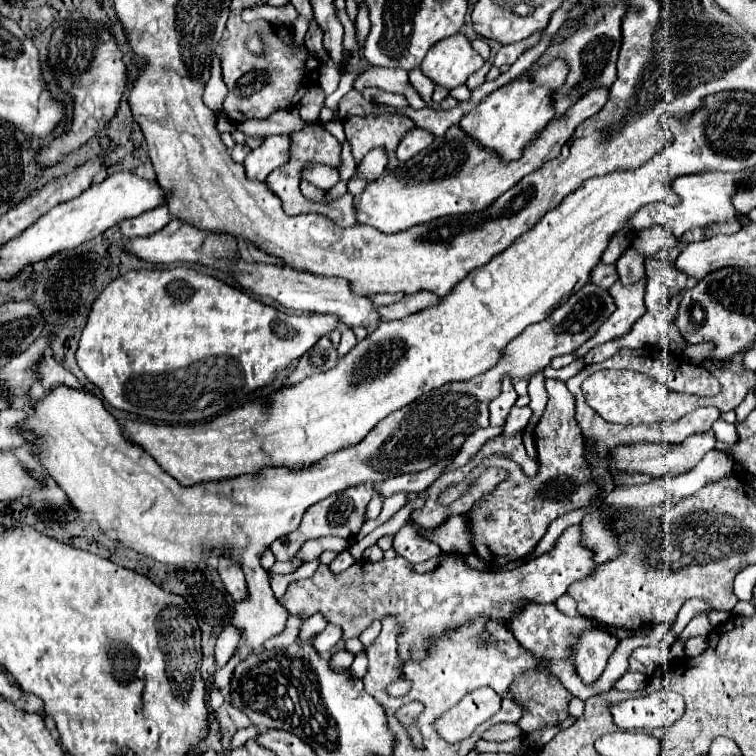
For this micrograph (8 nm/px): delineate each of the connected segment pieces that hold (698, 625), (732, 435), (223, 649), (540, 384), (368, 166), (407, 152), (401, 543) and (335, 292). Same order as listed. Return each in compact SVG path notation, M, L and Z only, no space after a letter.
M704 613L704 615L696 615L690 623L688 623L688 627L684 629L684 633L680 635L680 639L684 641L684 639L690 639L690 637L694 637L694 635L708 635L710 633L710 619L708 619L708 615Z
M722 417L714 421L714 427L712 429L714 429L714 435L716 435L718 441L724 441L724 443L736 441L736 427L732 423L724 421Z
M226 625L226 629L220 633L220 637L216 641L216 665L218 665L218 669L224 667L234 657L238 641L240 641L240 631L232 625Z
M536 371L532 375L532 379L528 379L530 385L528 385L528 395L530 395L530 407L534 411L532 415L532 423L538 423L538 419L542 417L542 411L546 407L546 401L548 401L548 393L546 393L546 387L544 387L544 373L542 371Z
M372 149L364 157L364 161L358 165L358 173L356 175L362 177L366 183L372 183L372 181L382 177L382 173L386 169L386 163L388 163L388 159L386 159L384 149Z
M416 127L416 129L408 131L408 133L402 137L400 145L398 145L398 151L396 151L398 159L400 159L402 163L408 161L408 159L412 159L412 157L418 155L422 149L426 149L426 147L432 143L432 139L434 139L432 133L428 133L426 129Z
M408 524L396 533L396 537L394 537L394 549L396 549L398 555L402 555L412 565L424 563L430 557L438 555L436 545L432 541L428 541L428 539L418 537L415 529Z
M240 259L236 263L234 271L236 271L234 279L242 287L246 287L258 295L268 295L288 309L340 315L342 323L348 327L376 329L382 321L382 317L378 313L378 305L366 295L356 295L352 291L352 287L348 285L348 281L344 281L340 277L320 277L320 275L292 271L292 269L284 269L284 267L276 267L276 265L258 265L258 263L244 261L244 259Z

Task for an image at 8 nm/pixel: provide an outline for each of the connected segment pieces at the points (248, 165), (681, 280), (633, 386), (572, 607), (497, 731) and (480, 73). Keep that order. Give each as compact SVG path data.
M272 135L262 141L260 147L252 149L244 159L244 169L248 179L264 181L276 167L288 161L288 137Z
M646 257L646 273L648 273L648 281L646 281L644 301L648 311L654 313L666 307L668 299L686 287L686 279L688 279L684 271L680 271L676 263L670 259L660 261L654 257Z
M606 369L592 373L584 383L582 391L586 403L598 411L600 417L612 423L656 423L656 421L674 421L698 407L708 407L712 397L696 395L670 395L670 389L644 373L626 371L626 369Z
M562 595L562 597L556 601L556 607L558 607L562 613L566 613L566 615L572 615L572 617L574 617L574 615L576 615L576 617L580 615L578 609L576 609L576 601L574 601L570 595Z
M500 723L484 733L486 741L510 741L510 739L518 739L518 737L522 737L522 729L514 723Z
M486 61L484 65L476 71L476 73L472 73L472 77L468 77L468 85L470 85L470 89L474 89L476 85L480 85L480 83L484 83L486 81L486 75L492 67L492 63L490 61Z

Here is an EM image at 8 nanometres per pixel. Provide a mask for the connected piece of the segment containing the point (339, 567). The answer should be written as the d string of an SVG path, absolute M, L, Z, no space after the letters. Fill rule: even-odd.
M342 551L342 553L338 553L338 557L330 563L330 571L334 571L334 573L340 573L340 571L346 571L350 565L354 563L354 559L352 559L352 555L348 553L348 551Z

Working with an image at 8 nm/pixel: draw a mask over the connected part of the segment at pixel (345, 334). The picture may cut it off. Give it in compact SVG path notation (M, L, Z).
M344 329L344 331L342 331L342 341L340 341L340 345L338 345L338 357L344 357L354 345L356 345L354 333L352 333L350 329Z

